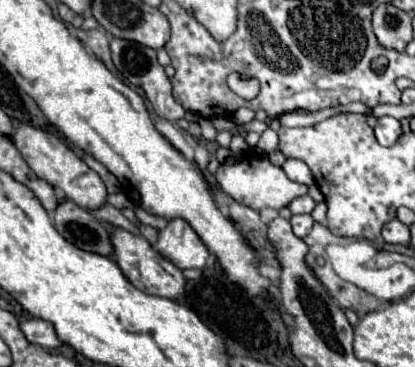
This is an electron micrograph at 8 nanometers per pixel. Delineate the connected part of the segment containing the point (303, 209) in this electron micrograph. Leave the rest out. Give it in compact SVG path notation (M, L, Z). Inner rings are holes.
M303 195L303 197L297 197L289 203L289 211L295 215L295 213L311 213L315 207L315 201L309 197L309 195Z

